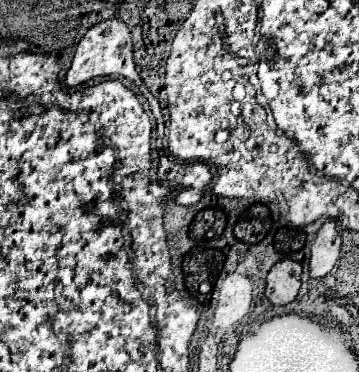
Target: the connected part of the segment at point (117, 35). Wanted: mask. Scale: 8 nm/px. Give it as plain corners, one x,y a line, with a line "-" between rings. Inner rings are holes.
106,19
96,23
86,31
86,35
80,39
76,45
76,53
72,59
72,65
66,73
64,85
66,87
76,87
86,81
98,79
98,77
126,77
126,79
136,79
136,67
132,59
132,39
128,27
120,19

